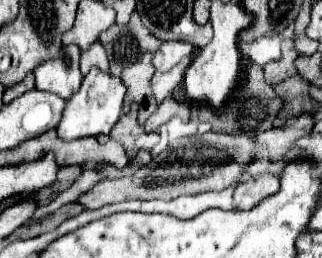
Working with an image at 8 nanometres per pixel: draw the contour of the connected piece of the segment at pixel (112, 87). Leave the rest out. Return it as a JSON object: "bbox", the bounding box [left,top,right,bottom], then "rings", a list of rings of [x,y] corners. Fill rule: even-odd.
{"bbox":[56,68,126,140],"rings":[[[92,68],[92,72],[88,72],[88,76],[84,76],[80,90],[66,102],[62,120],[56,126],[58,136],[62,140],[76,140],[76,138],[84,138],[84,136],[108,134],[122,114],[124,94],[126,94],[126,88],[122,82],[116,82],[110,74],[100,72],[98,68]]]}

